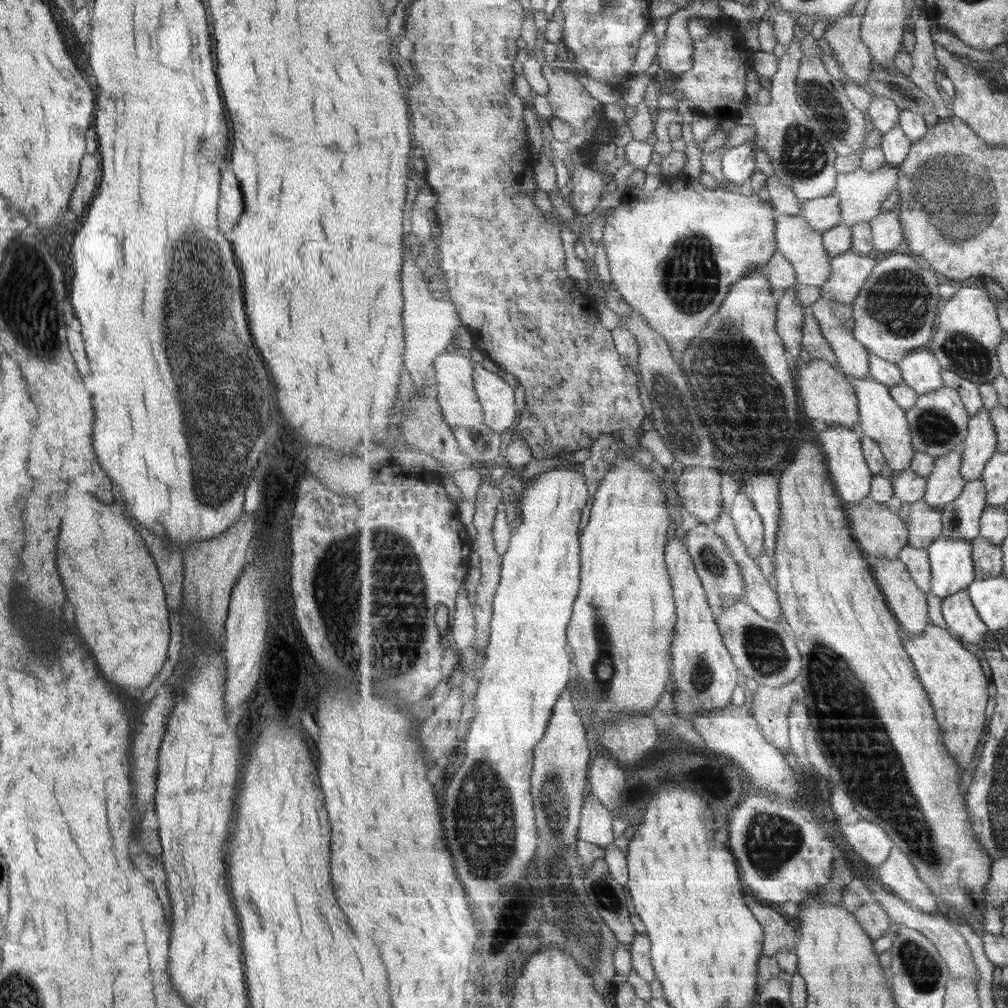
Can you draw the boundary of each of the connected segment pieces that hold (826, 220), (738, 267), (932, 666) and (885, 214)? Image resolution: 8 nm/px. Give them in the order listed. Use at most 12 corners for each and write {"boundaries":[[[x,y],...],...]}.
{"boundaries":[[[840,198],[805,200],[802,216],[821,234],[843,222]],[[683,172],[626,188],[614,287],[684,352],[779,251],[775,208]],[[900,627],[967,772],[985,732],[989,680],[949,630]],[[898,211],[870,223],[877,257],[907,242]]]}

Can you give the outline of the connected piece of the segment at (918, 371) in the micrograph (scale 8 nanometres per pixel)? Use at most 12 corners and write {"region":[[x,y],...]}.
{"region":[[929,349],[899,364],[918,395],[943,388],[942,366]]}

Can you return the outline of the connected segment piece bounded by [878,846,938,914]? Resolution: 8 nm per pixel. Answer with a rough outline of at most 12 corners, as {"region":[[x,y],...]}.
{"region":[[897,846],[878,867],[880,882],[914,910],[938,898]]}

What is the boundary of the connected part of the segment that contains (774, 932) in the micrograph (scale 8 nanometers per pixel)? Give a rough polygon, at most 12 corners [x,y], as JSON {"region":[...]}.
{"region":[[747,895],[751,912],[766,934],[763,954],[776,956],[799,941],[787,922],[763,900]]}

